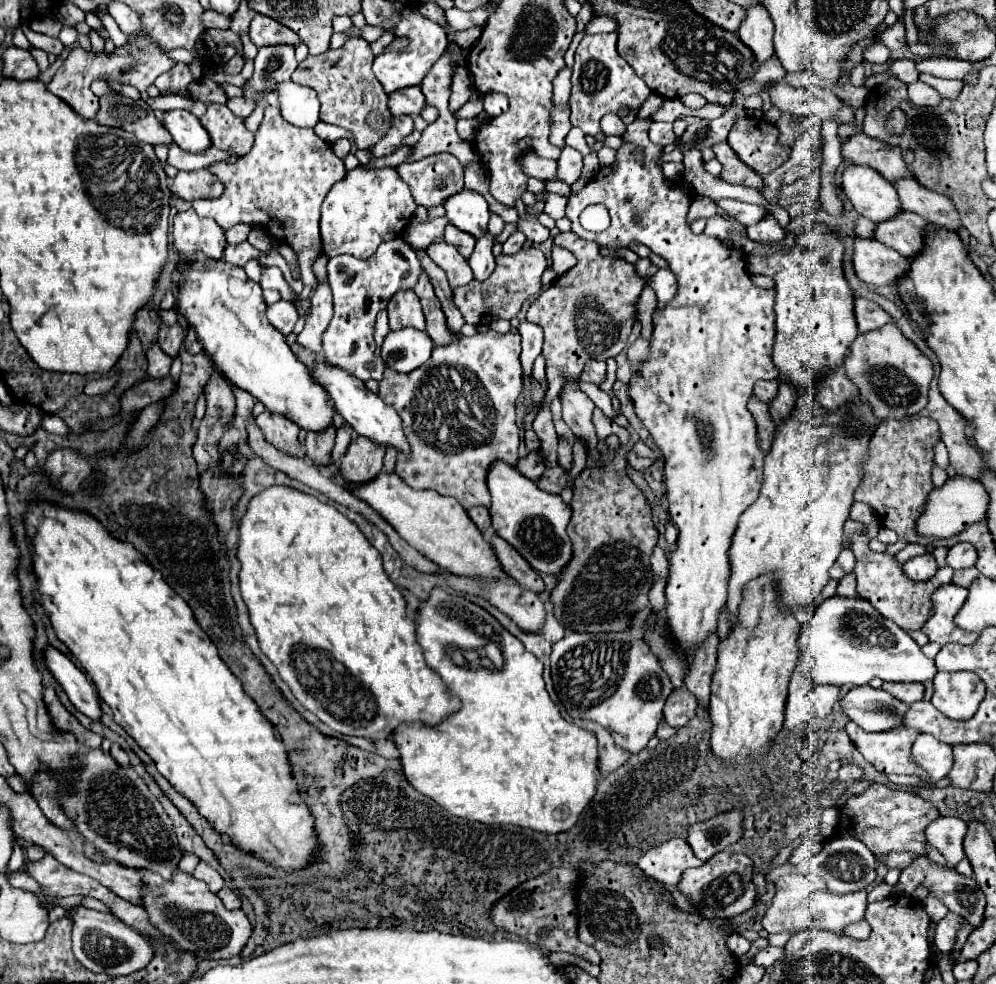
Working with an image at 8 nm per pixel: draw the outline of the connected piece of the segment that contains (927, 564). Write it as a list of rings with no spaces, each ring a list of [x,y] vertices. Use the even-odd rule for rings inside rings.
[[[932,554],[914,556],[904,564],[904,572],[912,580],[928,580],[936,574],[936,570],[938,570],[938,562]]]

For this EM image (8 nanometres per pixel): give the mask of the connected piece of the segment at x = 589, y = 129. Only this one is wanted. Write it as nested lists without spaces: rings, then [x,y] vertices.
[[[616,34],[584,36],[576,50],[572,70],[572,126],[578,126],[588,136],[596,136],[600,132],[600,118],[604,114],[618,114],[620,110],[636,112],[650,92],[642,78],[638,78],[626,60],[620,58],[616,50]]]

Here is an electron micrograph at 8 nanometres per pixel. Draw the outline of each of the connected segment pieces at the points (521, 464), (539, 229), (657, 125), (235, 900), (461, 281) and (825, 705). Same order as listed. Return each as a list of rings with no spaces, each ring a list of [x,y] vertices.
[[[530,452],[530,454],[526,454],[524,458],[520,458],[520,460],[516,462],[516,468],[518,468],[526,478],[536,480],[536,482],[538,482],[538,480],[544,476],[544,472],[546,472],[546,466],[542,464],[542,458],[540,458],[538,452]]]
[[[518,220],[518,224],[506,224],[506,228],[504,228],[504,238],[508,238],[508,234],[514,232],[514,230],[524,232],[526,238],[528,238],[532,244],[542,244],[542,242],[546,242],[548,236],[550,236],[550,230],[544,228],[542,224],[538,224],[538,222]]]
[[[652,122],[648,136],[650,136],[650,142],[654,142],[662,148],[676,142],[676,134],[672,132],[672,124],[666,124],[666,122]]]
[[[224,886],[224,888],[218,892],[218,898],[224,902],[224,906],[226,906],[228,910],[236,910],[236,908],[240,908],[240,898],[238,898],[228,886]]]
[[[432,242],[428,246],[428,256],[446,272],[450,288],[464,286],[472,282],[472,270],[468,260],[458,254],[458,250],[446,242]]]
[[[816,686],[816,694],[818,694],[816,714],[818,714],[818,718],[824,718],[826,714],[830,714],[834,702],[838,700],[838,692],[840,692],[840,688],[836,688],[836,686]]]

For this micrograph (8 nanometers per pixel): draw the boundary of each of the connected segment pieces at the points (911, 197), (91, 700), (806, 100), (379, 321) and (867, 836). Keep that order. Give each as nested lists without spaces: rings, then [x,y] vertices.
[[[916,178],[894,180],[894,186],[904,210],[920,214],[926,222],[934,224],[936,228],[948,228],[958,232],[960,218],[950,198],[928,190],[926,186],[920,186]]]
[[[46,646],[44,650],[44,664],[50,670],[50,674],[54,676],[54,680],[64,688],[64,692],[68,694],[70,702],[88,718],[92,720],[100,720],[102,716],[102,708],[100,708],[100,700],[92,688],[92,684],[88,682],[86,674],[82,670],[78,670],[60,650],[56,650],[54,646]]]
[[[776,82],[770,88],[770,98],[776,108],[786,114],[814,114],[820,120],[836,118],[840,124],[854,122],[854,110],[850,106],[842,106],[842,102],[824,88],[790,88],[784,82]]]
[[[380,310],[380,314],[377,314],[375,323],[375,334],[374,339],[377,347],[381,347],[384,336],[390,332],[388,328],[388,312],[386,310]]]
[[[872,784],[862,794],[850,796],[840,808],[838,834],[860,838],[876,858],[884,858],[884,864],[890,868],[906,868],[910,860],[918,854],[924,854],[924,828],[938,818],[936,806],[926,802],[920,796],[902,790],[890,790],[884,784]]]

